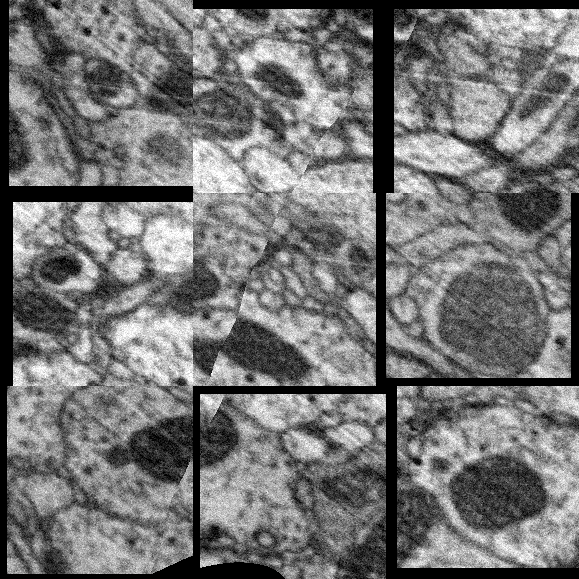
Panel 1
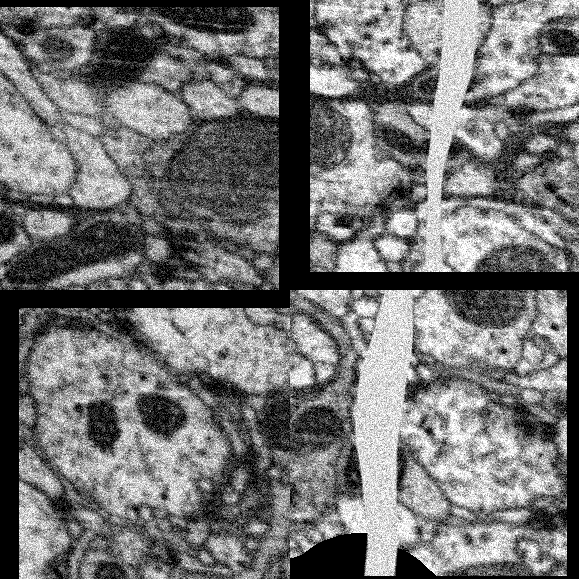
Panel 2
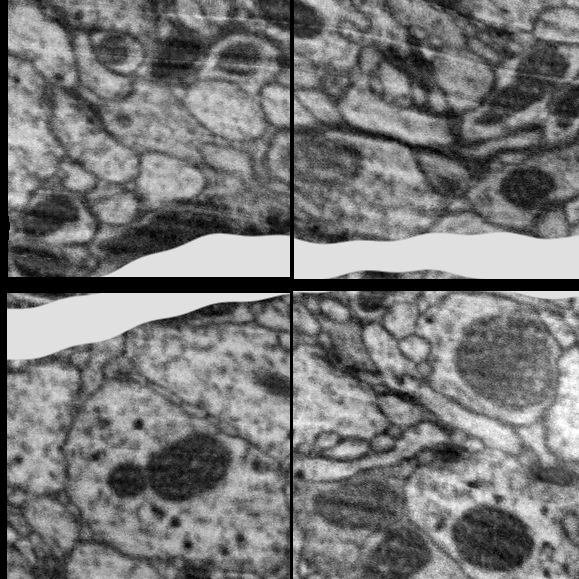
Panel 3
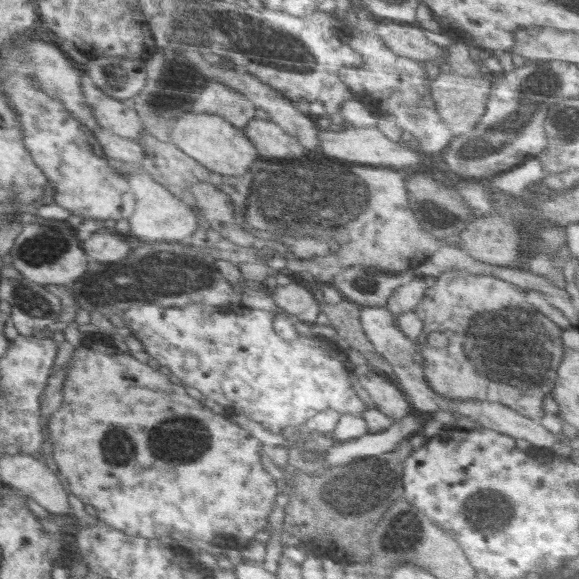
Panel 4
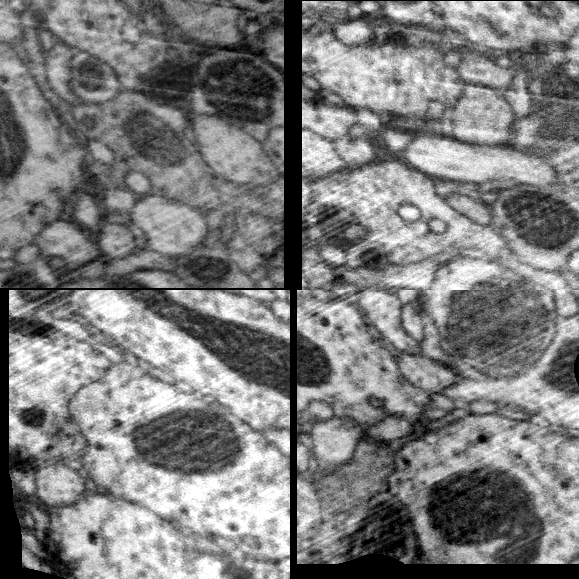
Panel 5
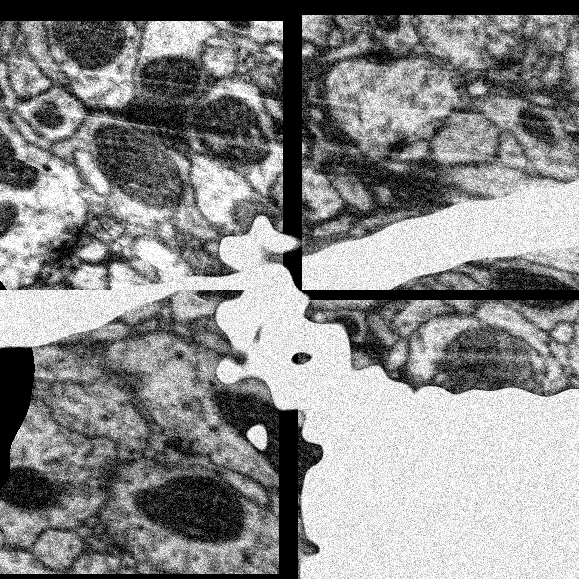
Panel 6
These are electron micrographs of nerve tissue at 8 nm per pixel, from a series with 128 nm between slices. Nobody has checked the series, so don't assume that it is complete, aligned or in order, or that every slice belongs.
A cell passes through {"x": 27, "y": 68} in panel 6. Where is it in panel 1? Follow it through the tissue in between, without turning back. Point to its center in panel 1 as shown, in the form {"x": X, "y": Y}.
{"x": 74, "y": 83}

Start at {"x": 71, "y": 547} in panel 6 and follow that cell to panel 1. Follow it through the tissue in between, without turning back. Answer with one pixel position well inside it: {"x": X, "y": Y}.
{"x": 47, "y": 493}

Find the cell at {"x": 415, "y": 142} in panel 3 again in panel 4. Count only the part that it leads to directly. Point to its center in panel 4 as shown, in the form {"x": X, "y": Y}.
{"x": 367, "y": 146}

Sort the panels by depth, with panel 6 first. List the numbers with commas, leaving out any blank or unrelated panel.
6, 5, 1, 3, 4, 2

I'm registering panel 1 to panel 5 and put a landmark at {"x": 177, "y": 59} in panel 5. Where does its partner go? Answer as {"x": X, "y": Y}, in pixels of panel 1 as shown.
{"x": 186, "y": 66}

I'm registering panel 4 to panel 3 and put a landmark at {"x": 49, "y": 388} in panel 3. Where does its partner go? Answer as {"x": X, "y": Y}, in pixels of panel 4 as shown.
{"x": 39, "y": 357}

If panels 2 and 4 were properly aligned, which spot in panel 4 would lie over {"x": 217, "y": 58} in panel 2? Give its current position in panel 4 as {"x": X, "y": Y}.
{"x": 272, "y": 93}

